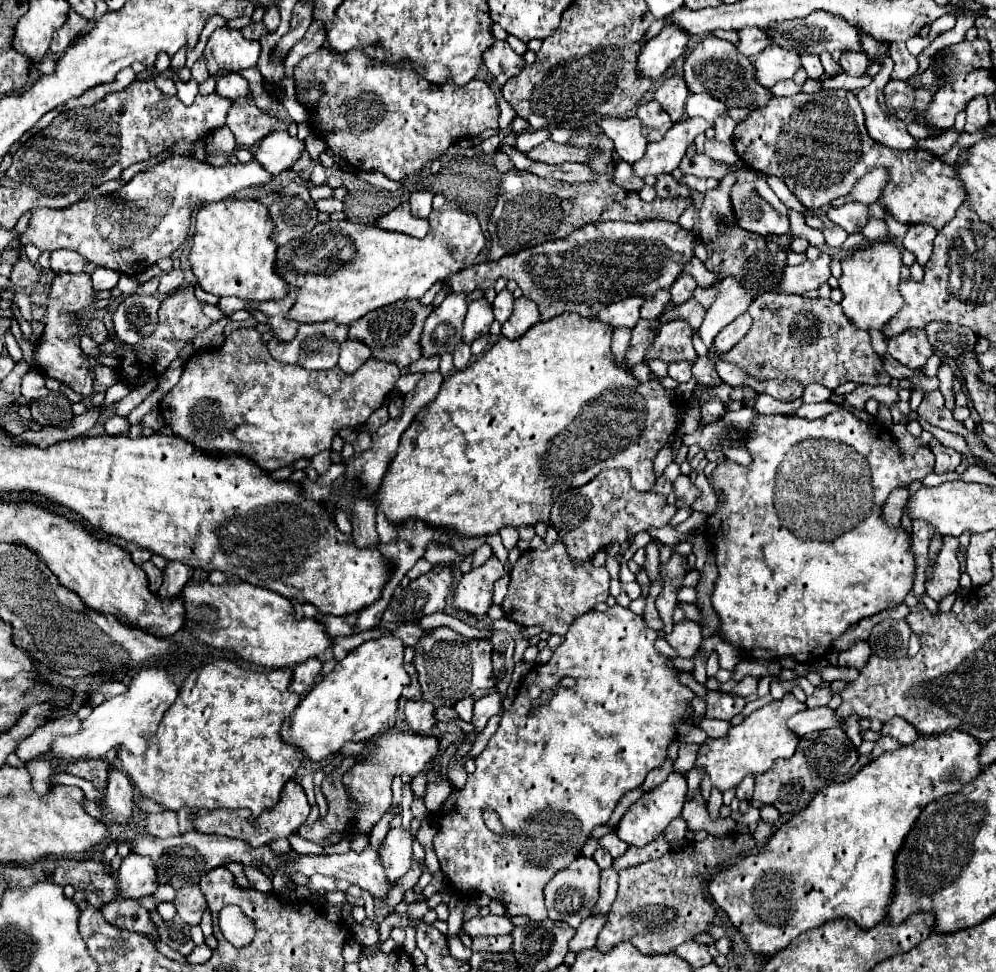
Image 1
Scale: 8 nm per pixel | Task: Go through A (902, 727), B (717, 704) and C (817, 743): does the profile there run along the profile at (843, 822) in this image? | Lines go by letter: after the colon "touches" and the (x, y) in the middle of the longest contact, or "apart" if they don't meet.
A: touches (912, 742)
B: apart
C: touches (816, 794)

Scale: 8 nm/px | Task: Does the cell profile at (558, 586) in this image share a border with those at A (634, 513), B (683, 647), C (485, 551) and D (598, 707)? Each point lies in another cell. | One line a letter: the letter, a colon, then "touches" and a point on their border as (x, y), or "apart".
A: touches (570, 557)
B: apart
C: apart
D: touches (575, 620)

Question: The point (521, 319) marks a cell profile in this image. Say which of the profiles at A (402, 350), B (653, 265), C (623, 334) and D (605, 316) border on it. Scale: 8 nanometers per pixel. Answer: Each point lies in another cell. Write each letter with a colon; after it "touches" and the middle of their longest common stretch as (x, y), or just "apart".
A: apart
B: touches (534, 303)
C: apart
D: apart

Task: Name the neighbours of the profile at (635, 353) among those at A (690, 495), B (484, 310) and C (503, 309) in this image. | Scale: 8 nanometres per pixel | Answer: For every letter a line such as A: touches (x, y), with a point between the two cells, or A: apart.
A: apart
B: apart
C: apart

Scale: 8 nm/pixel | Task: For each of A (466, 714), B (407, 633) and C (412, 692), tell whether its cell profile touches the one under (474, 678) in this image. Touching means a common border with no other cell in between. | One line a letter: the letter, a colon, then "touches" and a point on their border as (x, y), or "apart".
A: touches (461, 699)
B: touches (422, 637)
C: touches (417, 680)

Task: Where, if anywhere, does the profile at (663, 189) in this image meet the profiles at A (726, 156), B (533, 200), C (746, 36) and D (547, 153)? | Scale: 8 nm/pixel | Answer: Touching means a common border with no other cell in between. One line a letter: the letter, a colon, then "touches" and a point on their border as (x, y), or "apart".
A: apart
B: touches (674, 197)
C: apart
D: apart

